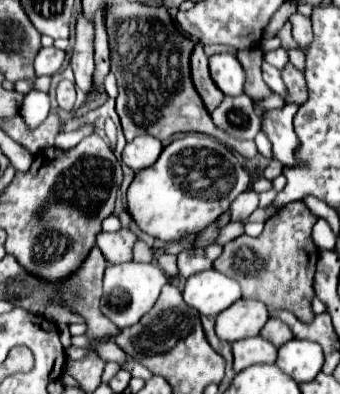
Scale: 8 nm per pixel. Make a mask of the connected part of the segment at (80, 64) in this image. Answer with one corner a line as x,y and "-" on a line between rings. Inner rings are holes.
84,17
78,19
76,25
76,45
72,51
72,69
76,77
76,87
84,93
92,89
92,73
94,73
94,25

